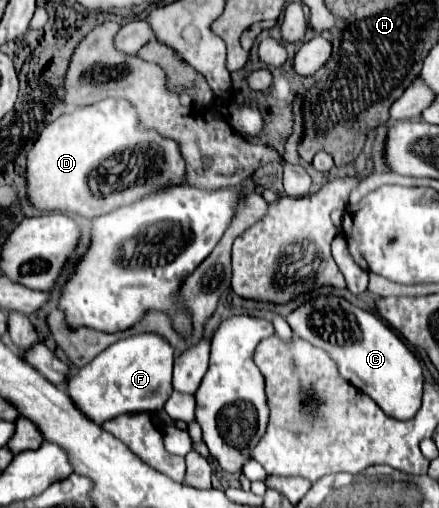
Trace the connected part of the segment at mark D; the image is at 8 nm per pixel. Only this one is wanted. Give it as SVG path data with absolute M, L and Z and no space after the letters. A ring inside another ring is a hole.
M107 98L59 116L55 122L43 128L37 142L27 154L29 200L37 210L59 210L95 218L113 212L115 208L137 202L149 194L179 186L183 180L185 164L179 144L151 128L139 128L135 106L121 98Z

